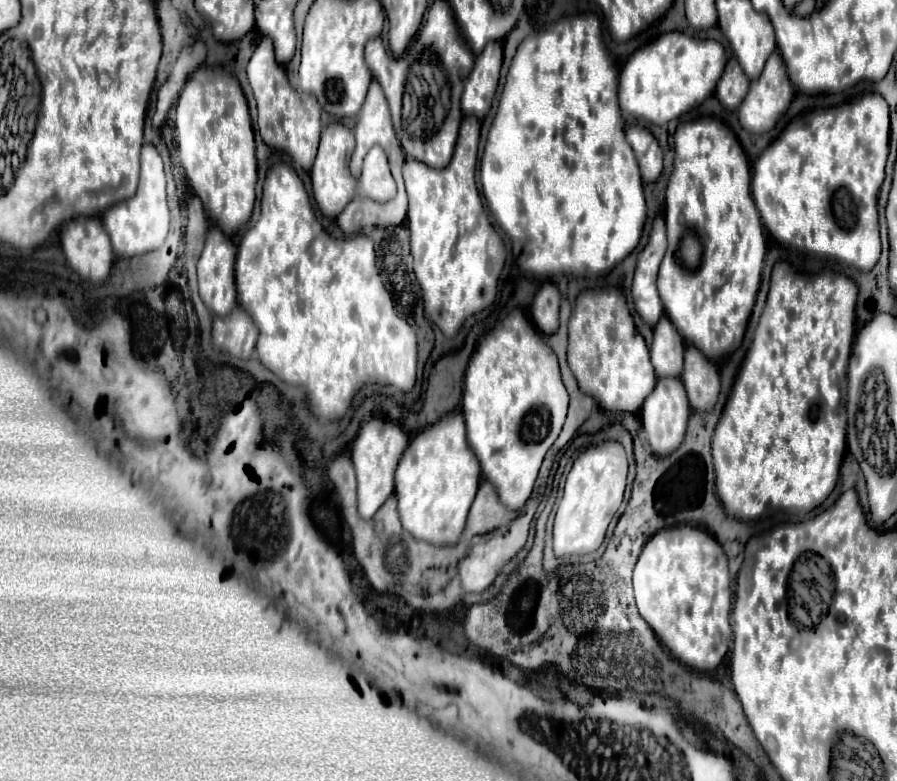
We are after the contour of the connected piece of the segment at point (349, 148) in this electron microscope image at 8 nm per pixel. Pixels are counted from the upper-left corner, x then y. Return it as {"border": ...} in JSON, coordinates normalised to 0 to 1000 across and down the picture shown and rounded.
{"border":[[[369,156],[360,164],[356,195],[353,195],[351,210],[347,215],[347,230],[349,230],[349,248],[351,248],[351,256],[353,256],[353,264],[367,279],[376,277],[396,248],[394,228],[389,223],[389,202],[394,197],[394,187],[396,187],[394,166],[387,164],[385,159]]]}

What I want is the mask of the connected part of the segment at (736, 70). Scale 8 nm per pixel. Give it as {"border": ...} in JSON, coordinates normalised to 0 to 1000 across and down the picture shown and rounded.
{"border":[[[815,72],[804,97],[804,105],[799,105],[799,125],[810,141],[822,141],[833,115],[835,115],[835,100],[831,100],[831,92],[826,90],[824,79]]]}

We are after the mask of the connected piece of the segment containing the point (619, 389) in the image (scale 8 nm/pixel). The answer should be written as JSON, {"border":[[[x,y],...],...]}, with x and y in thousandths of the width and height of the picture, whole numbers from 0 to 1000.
{"border":[[[690,369],[650,371],[634,407],[632,464],[648,499],[679,528],[710,528],[732,489],[719,433],[710,428]]]}

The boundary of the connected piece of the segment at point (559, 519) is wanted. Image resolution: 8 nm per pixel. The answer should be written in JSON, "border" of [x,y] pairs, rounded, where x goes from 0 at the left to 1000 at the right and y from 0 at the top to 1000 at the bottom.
{"border":[[[674,563],[666,571],[654,574],[650,581],[643,584],[630,615],[628,638],[619,661],[616,704],[621,712],[657,709],[670,699],[677,673],[695,640],[697,612],[699,612],[697,576],[686,563]]]}

